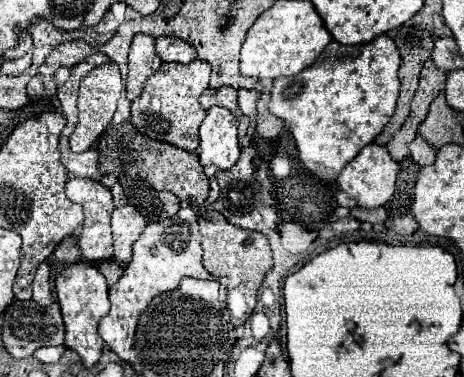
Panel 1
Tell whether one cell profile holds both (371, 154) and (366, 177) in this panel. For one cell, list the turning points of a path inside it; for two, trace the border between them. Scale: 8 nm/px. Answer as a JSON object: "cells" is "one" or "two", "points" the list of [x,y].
{"cells":"one","points":[[379,164]]}

